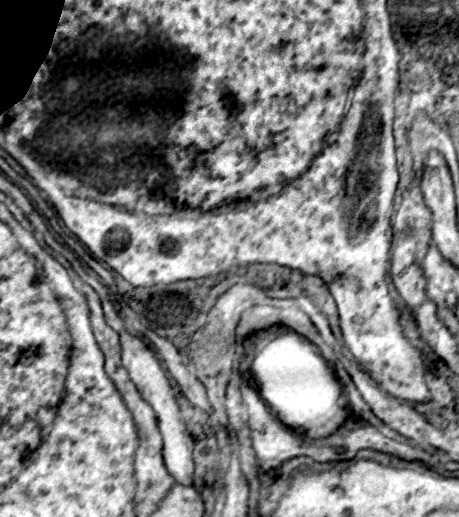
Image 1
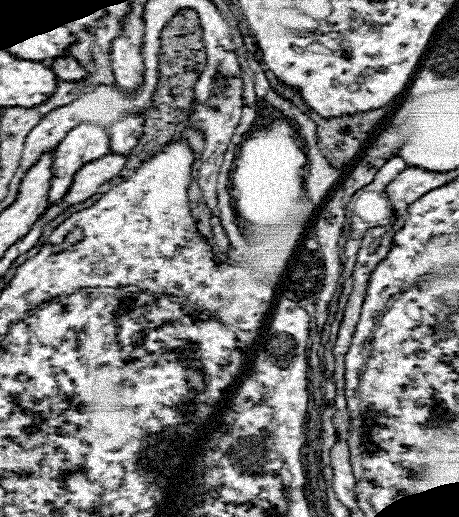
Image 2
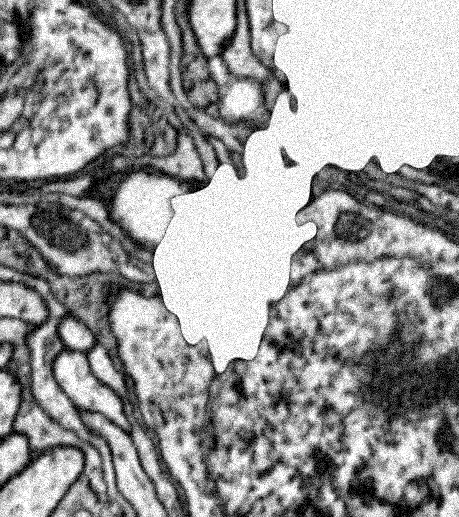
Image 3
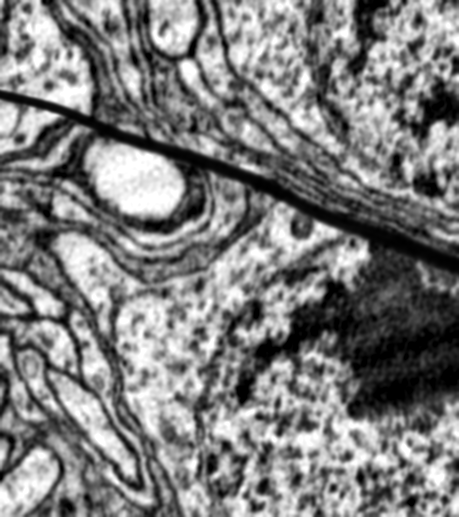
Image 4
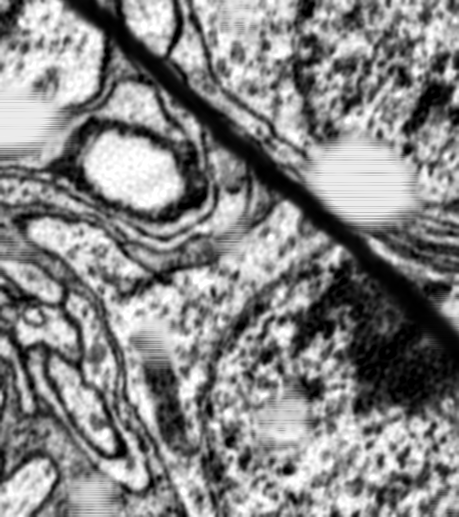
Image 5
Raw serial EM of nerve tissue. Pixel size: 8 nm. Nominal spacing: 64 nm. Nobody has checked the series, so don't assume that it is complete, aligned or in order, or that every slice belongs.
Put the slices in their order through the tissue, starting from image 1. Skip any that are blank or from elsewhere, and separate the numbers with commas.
1, 5, 4, 2, 3

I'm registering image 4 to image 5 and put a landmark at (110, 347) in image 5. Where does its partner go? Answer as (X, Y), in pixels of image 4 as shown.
(101, 354)

